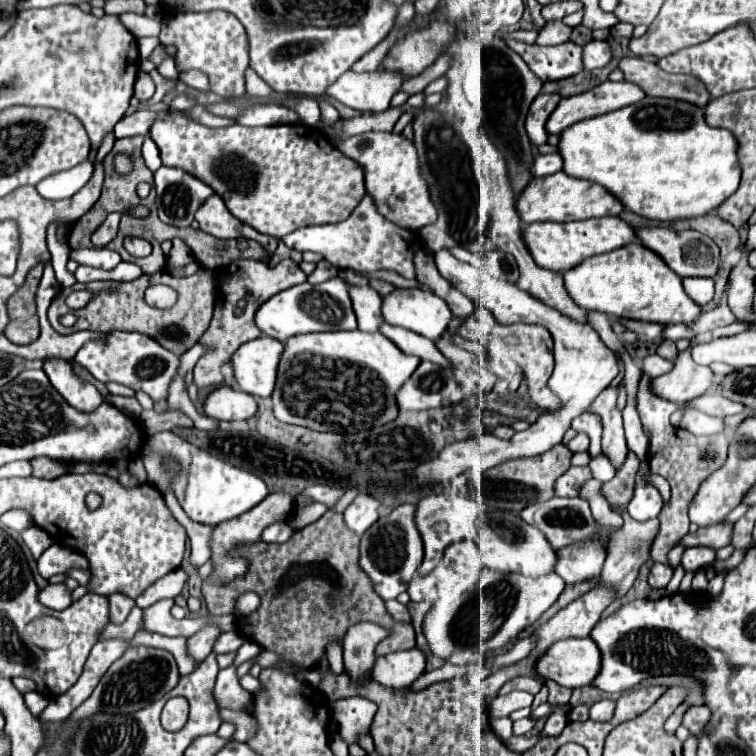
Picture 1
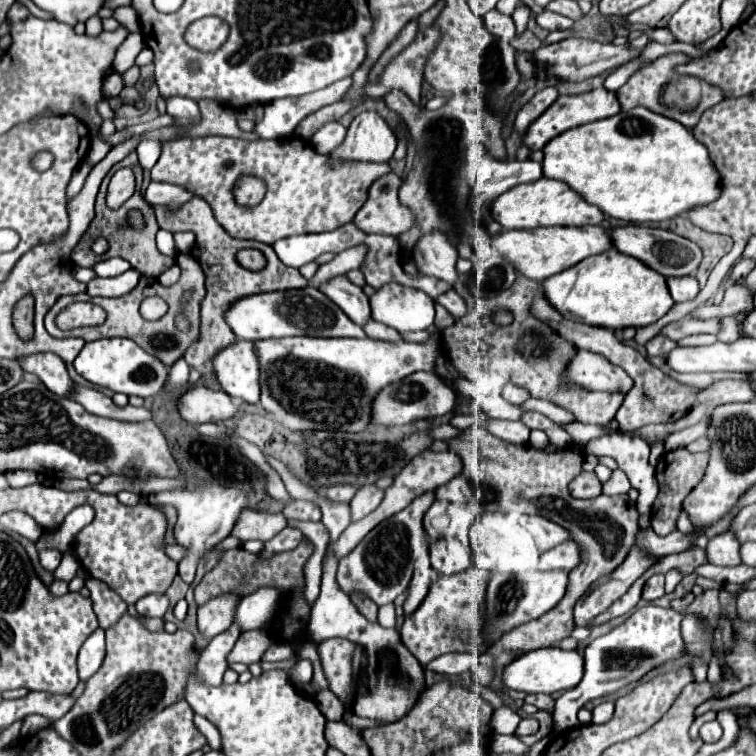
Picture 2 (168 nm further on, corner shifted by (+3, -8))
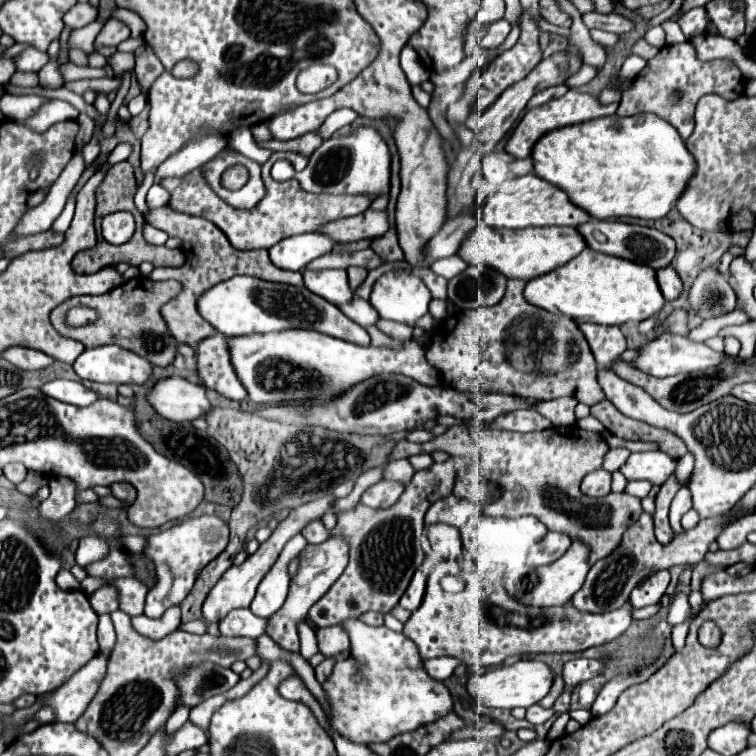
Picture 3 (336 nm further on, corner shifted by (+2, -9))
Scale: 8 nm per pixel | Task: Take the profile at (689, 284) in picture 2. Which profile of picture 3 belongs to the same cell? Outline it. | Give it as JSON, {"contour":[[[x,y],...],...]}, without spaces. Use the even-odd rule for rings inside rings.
{"contour":[[[672,267],[658,269],[656,279],[658,279],[658,285],[660,285],[662,295],[666,297],[666,301],[674,301],[674,299],[680,297],[684,285],[682,285],[682,279],[678,277],[678,273]]]}

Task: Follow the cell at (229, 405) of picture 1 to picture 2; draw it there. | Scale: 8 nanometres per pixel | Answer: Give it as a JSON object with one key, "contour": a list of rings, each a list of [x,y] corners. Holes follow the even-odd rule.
{"contour":[[[205,386],[189,388],[179,398],[177,408],[179,416],[191,424],[203,424],[203,422],[221,424],[223,420],[229,420],[239,412],[237,404],[227,394]]]}

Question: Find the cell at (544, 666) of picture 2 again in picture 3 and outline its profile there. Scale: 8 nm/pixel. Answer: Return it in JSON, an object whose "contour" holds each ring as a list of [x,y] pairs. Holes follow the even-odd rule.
{"contour":[[[520,659],[512,665],[504,665],[492,671],[486,671],[482,675],[474,675],[468,681],[468,693],[478,699],[480,705],[484,707],[498,707],[498,709],[514,709],[514,707],[524,707],[528,709],[530,705],[538,703],[542,697],[548,695],[550,687],[554,683],[554,671],[544,663],[536,659]]]}

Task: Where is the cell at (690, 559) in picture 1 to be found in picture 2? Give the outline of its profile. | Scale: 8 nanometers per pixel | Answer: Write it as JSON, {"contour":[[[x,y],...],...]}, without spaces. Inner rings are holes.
{"contour":[[[729,532],[711,538],[709,546],[707,546],[709,564],[717,564],[717,566],[739,566],[739,564],[743,564],[741,556],[739,556],[739,548],[741,548],[741,544]]]}

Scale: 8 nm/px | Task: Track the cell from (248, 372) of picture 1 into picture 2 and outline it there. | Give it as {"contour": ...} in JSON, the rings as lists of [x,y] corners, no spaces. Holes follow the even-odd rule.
{"contour":[[[237,340],[213,356],[213,372],[221,390],[249,404],[259,402],[259,362],[253,342]]]}

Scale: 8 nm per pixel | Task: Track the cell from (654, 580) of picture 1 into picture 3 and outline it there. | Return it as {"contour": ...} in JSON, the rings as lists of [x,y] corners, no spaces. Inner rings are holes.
{"contour":[[[664,569],[660,573],[652,573],[652,577],[644,579],[640,585],[636,585],[636,589],[630,595],[630,603],[634,609],[646,607],[646,605],[654,605],[660,601],[660,597],[664,595],[666,587],[670,583],[670,573]]]}

